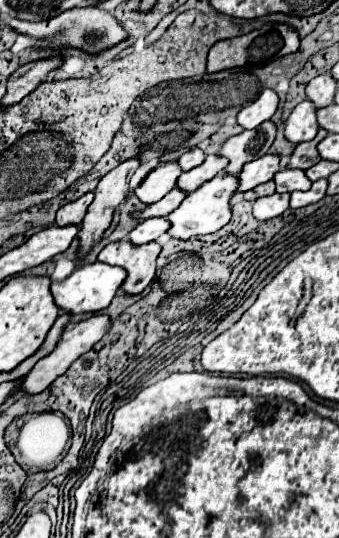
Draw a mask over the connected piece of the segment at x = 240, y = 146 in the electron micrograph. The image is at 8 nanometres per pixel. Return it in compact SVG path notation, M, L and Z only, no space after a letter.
M266 121L264 125L252 131L242 131L240 135L226 139L218 151L218 155L230 161L222 171L222 175L238 175L246 163L266 155L270 151L274 137L276 137L276 125L272 121Z

